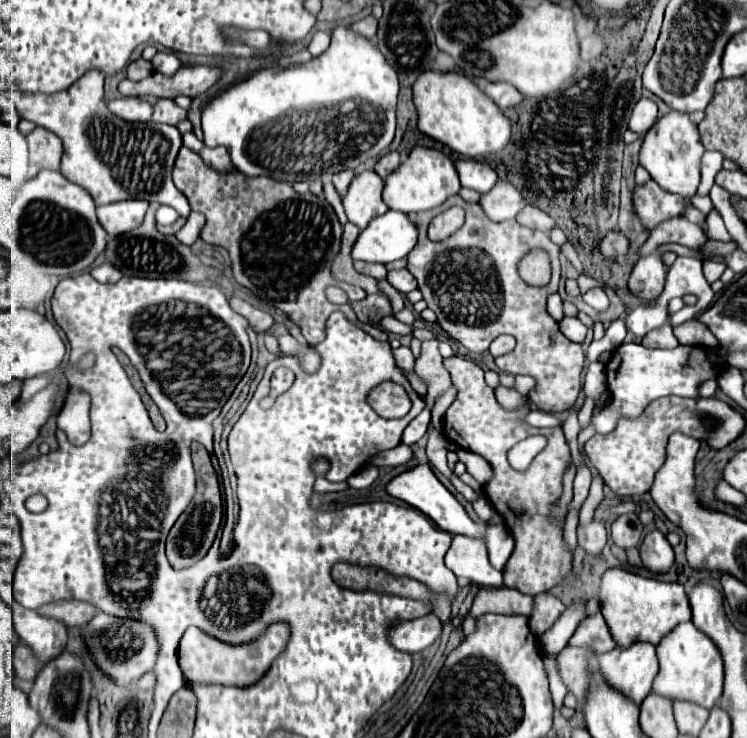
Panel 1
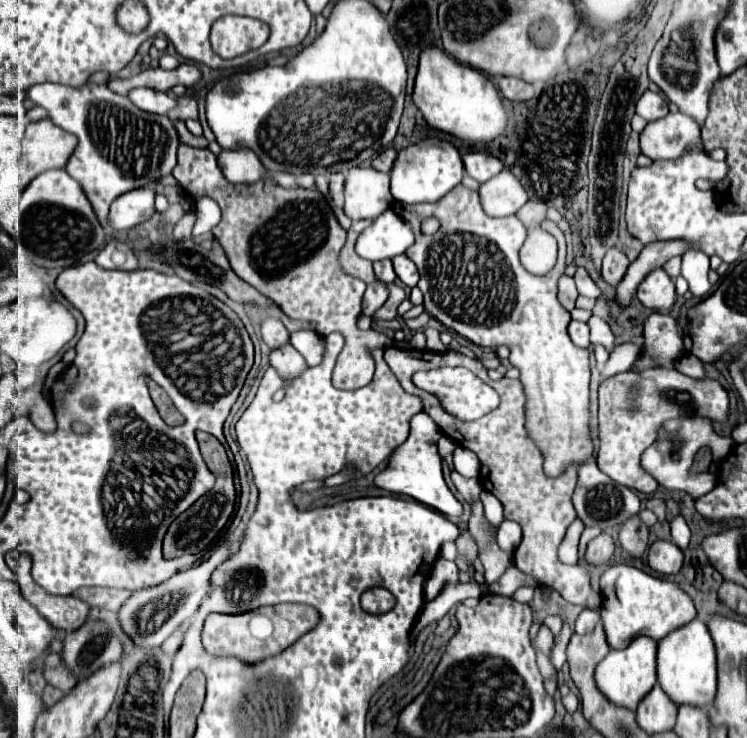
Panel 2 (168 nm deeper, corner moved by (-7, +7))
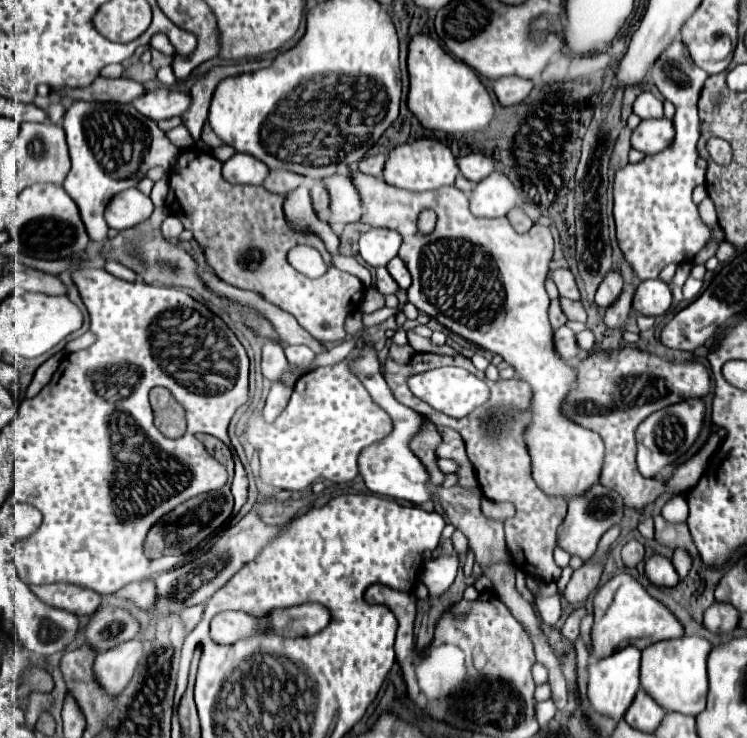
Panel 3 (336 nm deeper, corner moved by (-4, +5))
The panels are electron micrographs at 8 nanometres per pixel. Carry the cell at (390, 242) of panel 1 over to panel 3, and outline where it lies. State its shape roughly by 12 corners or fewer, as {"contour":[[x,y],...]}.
{"contour":[[392,229],[360,237],[360,255],[382,267],[398,255],[402,237]]}

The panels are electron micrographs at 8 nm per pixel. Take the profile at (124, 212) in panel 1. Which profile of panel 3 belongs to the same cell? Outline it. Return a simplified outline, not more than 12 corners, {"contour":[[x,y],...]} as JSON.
{"contour":[[138,189],[108,203],[104,219],[122,231],[148,219],[154,205]]}

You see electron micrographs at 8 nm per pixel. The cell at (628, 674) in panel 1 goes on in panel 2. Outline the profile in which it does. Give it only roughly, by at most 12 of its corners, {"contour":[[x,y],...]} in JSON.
{"contour":[[641,635],[611,649],[595,681],[635,711],[657,683],[657,641]]}

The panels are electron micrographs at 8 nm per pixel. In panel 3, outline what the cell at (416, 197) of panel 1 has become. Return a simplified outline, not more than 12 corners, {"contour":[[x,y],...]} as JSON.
{"contour":[[436,139],[390,151],[384,181],[408,191],[454,185],[458,165]]}

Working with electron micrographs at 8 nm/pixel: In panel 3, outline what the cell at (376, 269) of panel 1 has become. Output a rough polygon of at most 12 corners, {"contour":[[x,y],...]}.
{"contour":[[386,267],[376,269],[376,289],[392,295],[400,287]]}

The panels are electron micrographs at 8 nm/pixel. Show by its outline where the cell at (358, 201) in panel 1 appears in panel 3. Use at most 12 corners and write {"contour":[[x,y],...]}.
{"contour":[[350,175],[322,179],[330,195],[328,223],[354,223],[362,217]]}

